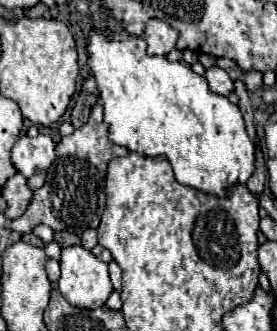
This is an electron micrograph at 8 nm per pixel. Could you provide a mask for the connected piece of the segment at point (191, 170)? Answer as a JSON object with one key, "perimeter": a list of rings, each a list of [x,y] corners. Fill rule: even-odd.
{"perimeter":[[[92,28],[86,38],[86,52],[88,68],[98,84],[104,106],[108,138],[114,144],[146,156],[166,156],[180,184],[216,196],[228,196],[232,184],[246,182],[252,176],[254,144],[246,134],[240,108],[226,96],[214,94],[208,88],[206,78],[194,74],[186,62],[170,62],[166,56],[148,56],[142,36],[128,34],[126,30],[114,32],[112,28]]]}

